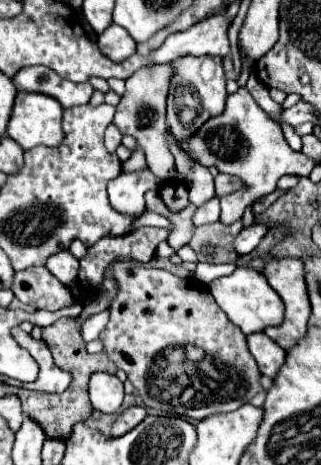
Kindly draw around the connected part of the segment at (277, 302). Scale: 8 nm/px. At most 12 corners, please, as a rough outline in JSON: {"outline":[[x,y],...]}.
{"outline":[[251,267],[207,285],[245,335],[283,319],[283,301]]}

